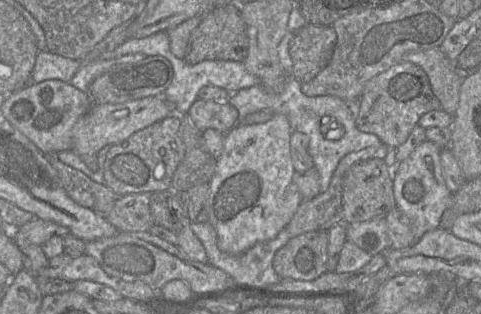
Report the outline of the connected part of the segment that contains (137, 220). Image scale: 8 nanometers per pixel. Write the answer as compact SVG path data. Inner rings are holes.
M150 193L120 196L105 217L119 232L149 231L154 225L150 196Z

